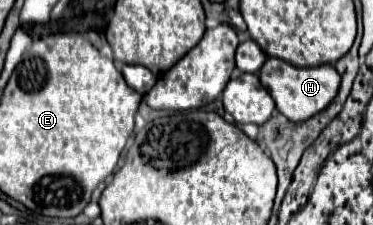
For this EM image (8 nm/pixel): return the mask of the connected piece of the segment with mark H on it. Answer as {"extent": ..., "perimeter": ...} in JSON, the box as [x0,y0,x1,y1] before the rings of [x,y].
{"extent":[260,59,340,123],"perimeter":[[[268,59],[260,69],[260,81],[264,89],[274,97],[278,111],[294,123],[306,121],[316,113],[324,111],[330,105],[330,101],[338,95],[340,79],[340,73],[332,65],[294,67],[282,59]]]}

